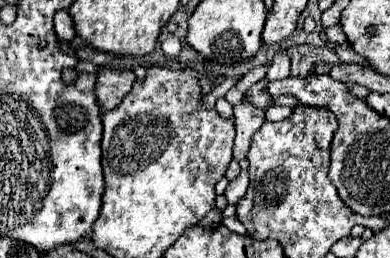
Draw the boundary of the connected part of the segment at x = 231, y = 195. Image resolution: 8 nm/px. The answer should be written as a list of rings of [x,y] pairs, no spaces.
[[[242,170],[234,180],[230,180],[224,196],[230,204],[236,204],[246,194],[246,188],[248,188],[248,172]]]

